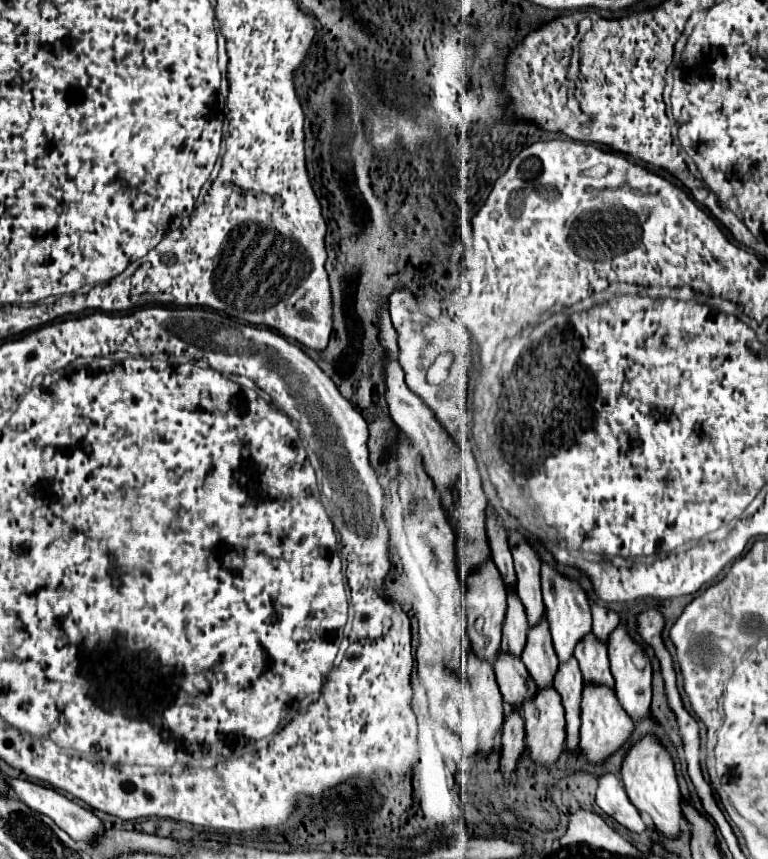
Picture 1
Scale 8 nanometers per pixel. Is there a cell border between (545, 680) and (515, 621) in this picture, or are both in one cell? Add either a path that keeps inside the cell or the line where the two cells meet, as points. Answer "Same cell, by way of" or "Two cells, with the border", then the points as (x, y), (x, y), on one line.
Two cells, with the border (521, 658), (523, 656), (525, 645), (527, 642), (528, 629)

